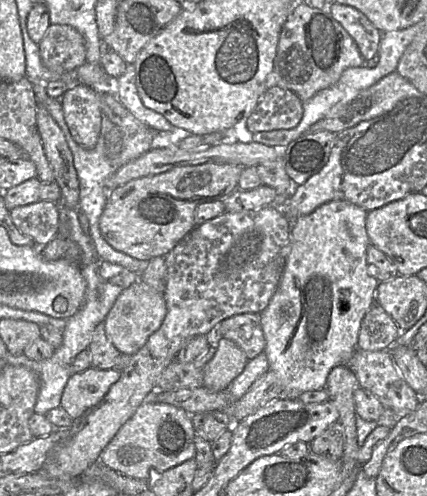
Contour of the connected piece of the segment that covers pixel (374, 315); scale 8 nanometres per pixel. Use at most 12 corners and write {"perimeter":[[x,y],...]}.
{"perimeter":[[373,305],[361,322],[358,349],[388,350],[397,323]]}

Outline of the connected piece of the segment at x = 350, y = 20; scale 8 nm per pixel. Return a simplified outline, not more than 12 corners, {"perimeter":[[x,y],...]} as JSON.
{"perimeter":[[334,2],[330,13],[365,61],[377,55],[382,32],[361,11]]}

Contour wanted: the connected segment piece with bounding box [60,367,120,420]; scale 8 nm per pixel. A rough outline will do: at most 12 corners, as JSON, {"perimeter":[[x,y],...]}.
{"perimeter":[[116,369],[72,374],[60,406],[75,420],[100,403]]}

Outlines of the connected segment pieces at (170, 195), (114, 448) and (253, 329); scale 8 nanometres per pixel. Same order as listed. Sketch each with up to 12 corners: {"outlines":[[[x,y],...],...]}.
{"outlines":[[[204,163],[109,191],[100,232],[150,261],[196,227],[242,169]],[[146,400],[99,461],[148,480],[195,459],[191,416]],[[260,313],[221,321],[207,336],[234,342],[252,360],[266,341]]]}

